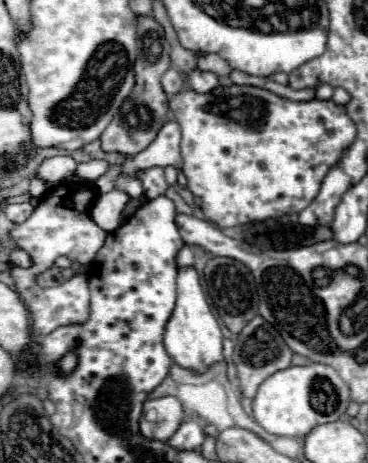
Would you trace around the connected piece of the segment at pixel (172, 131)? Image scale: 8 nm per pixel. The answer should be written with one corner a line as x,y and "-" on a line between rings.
166,122
154,142
142,150
140,154
126,158
124,164
124,174
126,176
136,176
138,170
154,168
154,166
182,166
182,156
180,156
180,128
178,122

